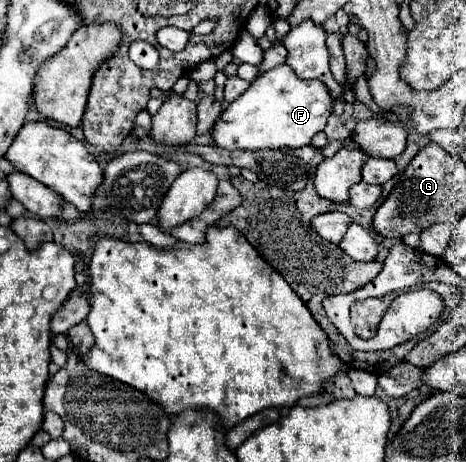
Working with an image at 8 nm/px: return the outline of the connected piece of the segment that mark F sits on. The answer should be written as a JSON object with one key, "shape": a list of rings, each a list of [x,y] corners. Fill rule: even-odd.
{"shape":[[[283,63],[259,75],[251,83],[251,87],[221,113],[211,135],[215,143],[225,149],[259,151],[279,147],[303,147],[311,143],[315,133],[325,129],[331,113],[333,97],[327,85],[319,79],[301,81],[293,73],[293,69]]]}

